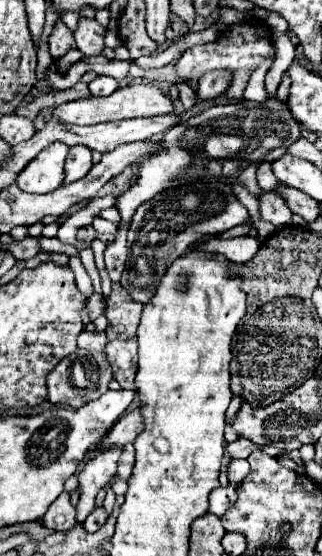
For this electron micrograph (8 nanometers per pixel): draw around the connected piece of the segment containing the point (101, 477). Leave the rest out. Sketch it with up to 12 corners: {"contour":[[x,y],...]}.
{"contour":[[100,449],[78,475],[78,523],[116,477],[122,449]]}

